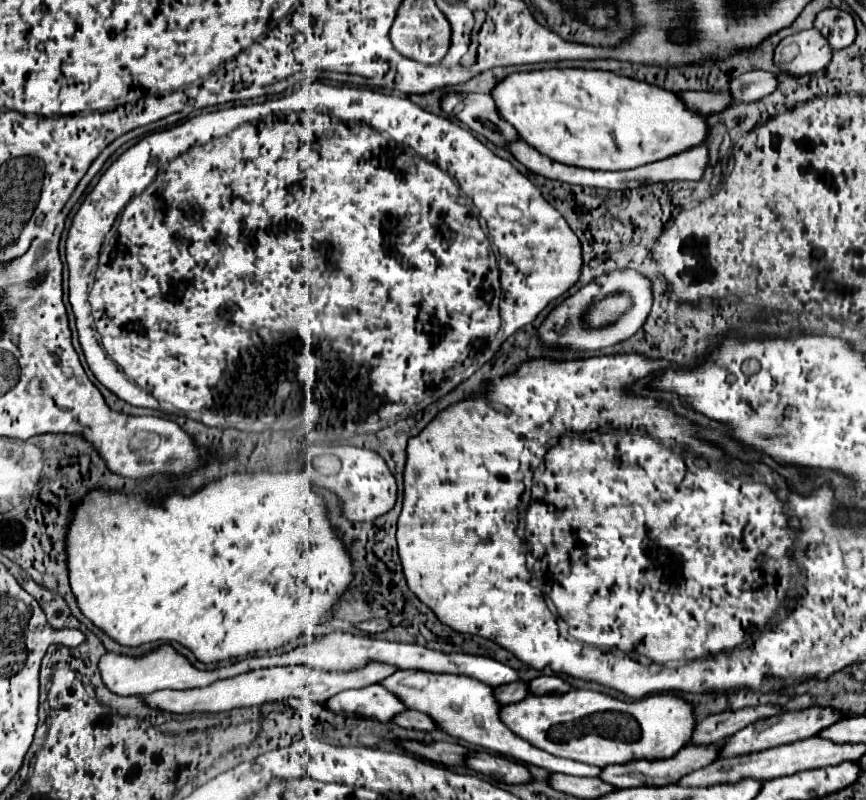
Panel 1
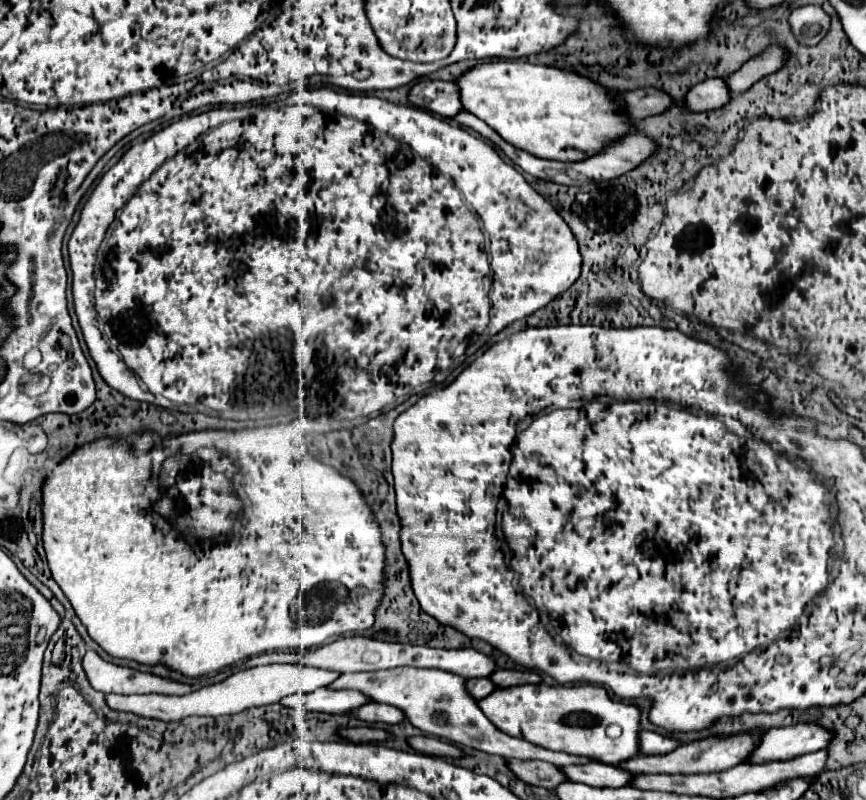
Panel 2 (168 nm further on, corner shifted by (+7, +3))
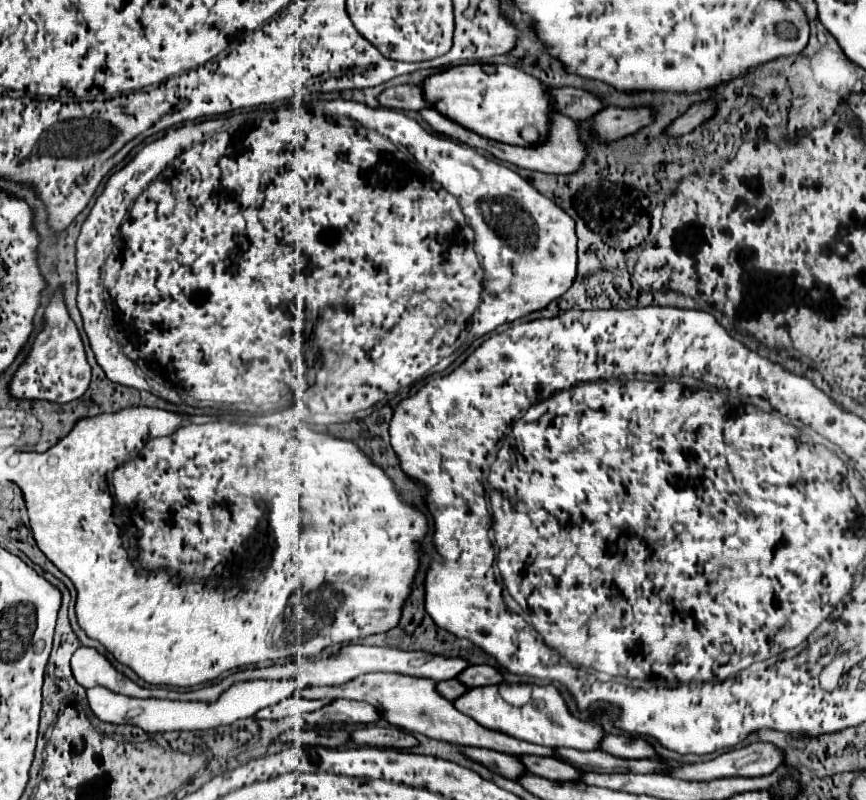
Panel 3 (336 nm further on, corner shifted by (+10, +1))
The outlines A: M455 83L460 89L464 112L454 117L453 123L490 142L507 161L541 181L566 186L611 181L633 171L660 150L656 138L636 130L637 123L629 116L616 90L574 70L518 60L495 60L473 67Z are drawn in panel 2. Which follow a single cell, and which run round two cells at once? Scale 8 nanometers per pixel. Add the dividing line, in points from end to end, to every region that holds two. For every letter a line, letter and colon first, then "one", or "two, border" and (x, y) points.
A: two, border (464, 111), (484, 120), (518, 148), (541, 158), (570, 163), (596, 155), (637, 131)

